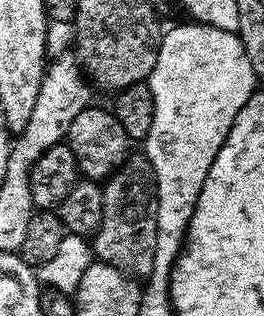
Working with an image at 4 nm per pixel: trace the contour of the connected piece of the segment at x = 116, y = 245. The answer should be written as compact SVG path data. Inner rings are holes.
M131 153L126 161L105 179L104 220L92 236L93 257L122 270L138 280L145 280L152 272L152 256L156 256L156 208L158 189L154 183L154 169L145 153Z

